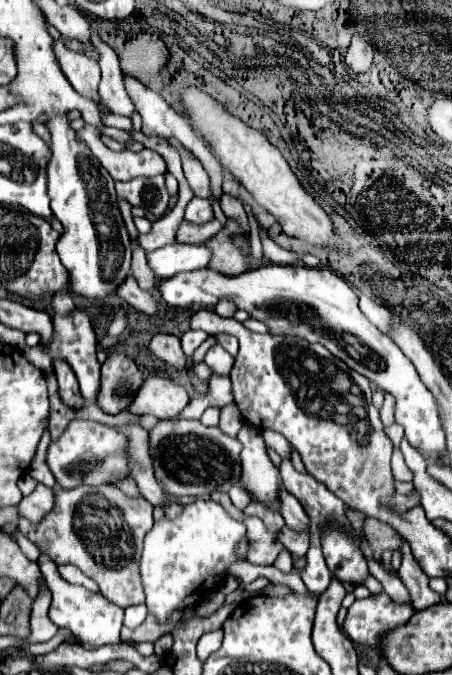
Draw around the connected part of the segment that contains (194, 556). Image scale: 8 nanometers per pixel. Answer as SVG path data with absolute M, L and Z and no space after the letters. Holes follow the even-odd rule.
M198 499L186 505L184 513L176 519L162 517L162 521L154 523L152 531L144 539L144 551L140 561L148 611L156 615L160 621L166 621L166 613L194 607L204 597L208 597L226 577L230 563L236 561L234 551L240 539L244 537L244 533L246 533L244 523L234 521L222 509L222 505L206 499ZM208 539L218 539L218 541L208 541ZM186 567L190 567L190 570L184 570Z

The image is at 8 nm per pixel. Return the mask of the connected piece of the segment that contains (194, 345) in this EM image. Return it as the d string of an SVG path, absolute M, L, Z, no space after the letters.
M186 331L182 337L180 337L180 345L182 345L182 349L184 349L184 355L186 357L192 357L192 353L200 347L200 343L204 341L208 337L208 333L204 333L204 331Z

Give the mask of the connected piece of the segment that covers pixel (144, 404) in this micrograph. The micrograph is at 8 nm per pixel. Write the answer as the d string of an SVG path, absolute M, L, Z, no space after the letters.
M146 375L140 393L136 393L128 411L138 415L154 415L158 419L174 419L186 405L188 393L176 381L162 375Z

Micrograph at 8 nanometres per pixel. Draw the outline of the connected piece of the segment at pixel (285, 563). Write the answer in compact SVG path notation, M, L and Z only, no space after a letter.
M284 549L284 551L278 555L278 559L274 561L274 567L280 569L282 573L290 573L290 571L292 571L292 559L290 559L288 549Z

